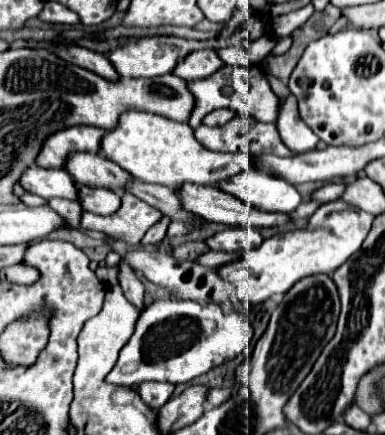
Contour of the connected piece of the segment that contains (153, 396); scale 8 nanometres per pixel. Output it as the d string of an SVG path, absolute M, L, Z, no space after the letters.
M143 382L143 386L137 388L137 394L145 402L149 402L153 408L161 408L169 400L173 390L175 390L175 386L167 384L167 382Z

